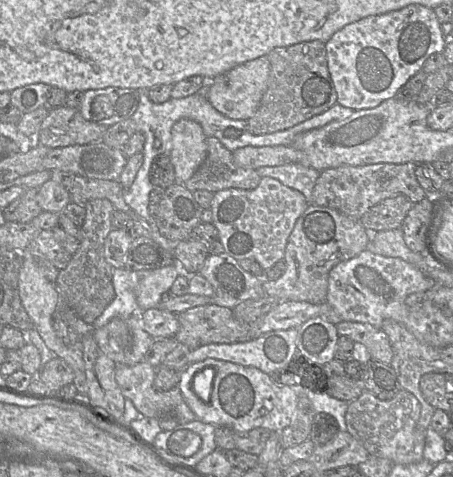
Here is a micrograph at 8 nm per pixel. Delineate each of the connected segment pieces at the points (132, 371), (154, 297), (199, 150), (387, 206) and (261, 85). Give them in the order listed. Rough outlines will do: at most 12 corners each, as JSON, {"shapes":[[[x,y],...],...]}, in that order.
{"shapes":[[[147,362],[116,365],[123,396],[141,416],[196,419],[178,386],[154,387],[156,368]],[[176,263],[147,270],[135,288],[140,311],[158,307],[181,270]],[[179,119],[169,157],[177,183],[185,183],[207,156],[201,125]],[[404,195],[371,207],[360,222],[377,232],[400,228],[413,203]],[[267,55],[210,80],[209,103],[248,120],[267,87]]]}

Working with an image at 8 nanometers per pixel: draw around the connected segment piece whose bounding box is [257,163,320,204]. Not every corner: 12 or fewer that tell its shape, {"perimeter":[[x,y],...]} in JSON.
{"perimeter":[[300,163],[257,169],[260,178],[274,178],[301,192],[312,204],[320,171]]}

